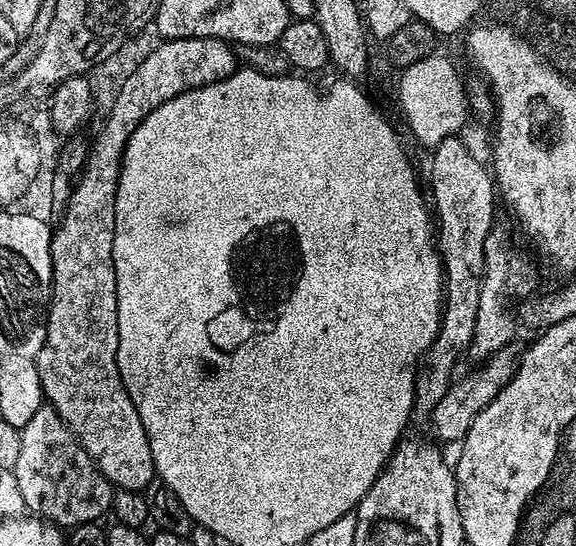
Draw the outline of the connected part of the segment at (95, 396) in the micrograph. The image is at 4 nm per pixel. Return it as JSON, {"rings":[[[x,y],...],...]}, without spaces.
{"rings":[[[174,37],[172,39],[165,39],[158,44],[158,47],[155,51],[151,51],[151,55],[147,55],[147,59],[143,59],[143,63],[139,63],[139,67],[135,67],[135,71],[125,80],[119,88],[116,90],[115,96],[117,98],[113,101],[113,106],[109,109],[109,118],[105,121],[105,130],[102,131],[101,134],[97,137],[97,142],[93,145],[93,150],[90,153],[87,153],[87,168],[80,174],[79,180],[72,186],[71,192],[64,203],[63,212],[60,214],[59,220],[61,219],[61,226],[56,226],[53,229],[53,238],[51,239],[51,267],[53,268],[53,300],[49,302],[49,315],[45,323],[45,342],[43,343],[43,347],[39,351],[39,359],[37,360],[37,370],[39,371],[39,383],[41,384],[41,391],[44,397],[44,400],[48,402],[48,404],[52,405],[53,410],[57,412],[62,419],[67,423],[67,427],[70,431],[72,431],[76,437],[77,442],[81,444],[82,447],[85,448],[87,451],[87,455],[91,455],[91,459],[96,465],[99,467],[99,471],[102,473],[103,476],[107,480],[109,480],[109,484],[116,487],[117,489],[136,489],[138,491],[145,491],[148,490],[151,485],[154,484],[155,481],[155,470],[153,468],[153,456],[151,455],[151,443],[147,439],[147,431],[143,431],[143,419],[139,419],[139,411],[135,411],[135,403],[131,403],[131,395],[127,395],[127,391],[123,387],[123,379],[119,375],[119,367],[117,366],[117,348],[119,347],[119,327],[117,326],[117,288],[115,287],[115,263],[113,262],[113,240],[115,239],[115,203],[117,202],[117,184],[119,183],[119,179],[121,178],[121,155],[125,151],[125,145],[129,142],[129,136],[135,131],[135,127],[139,125],[141,120],[149,115],[151,111],[155,109],[155,107],[159,107],[163,103],[167,101],[167,99],[173,99],[178,97],[181,93],[186,93],[189,89],[198,89],[199,87],[203,87],[204,85],[210,85],[211,83],[215,83],[216,81],[222,81],[223,79],[227,79],[230,75],[235,72],[238,68],[239,62],[237,62],[237,57],[235,54],[234,46],[230,44],[228,41],[220,41],[219,39],[215,39],[214,37]]]}

